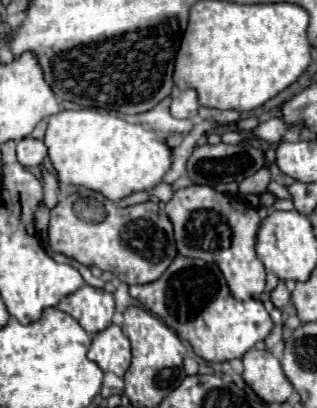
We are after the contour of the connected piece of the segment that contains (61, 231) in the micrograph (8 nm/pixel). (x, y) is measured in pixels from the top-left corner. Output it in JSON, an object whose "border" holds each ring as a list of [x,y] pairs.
{"border":[[[80,191],[64,197],[54,209],[50,217],[50,247],[56,253],[74,257],[82,265],[98,267],[102,271],[110,271],[126,285],[142,285],[156,281],[178,255],[172,223],[158,207],[158,203],[146,201],[130,207],[118,207],[108,199],[100,199],[106,207],[106,219],[102,223],[86,223],[76,217],[74,201],[78,197],[100,197],[94,191]]]}

